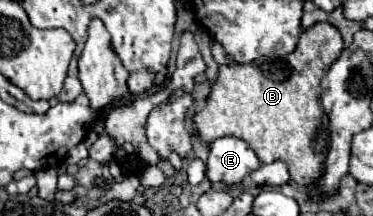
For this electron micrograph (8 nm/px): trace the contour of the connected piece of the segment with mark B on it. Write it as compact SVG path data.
M316 23L312 29L302 31L294 53L282 59L258 59L250 65L220 65L220 77L212 85L206 107L194 115L198 135L202 141L212 143L220 137L238 137L246 141L262 163L284 161L290 171L290 179L298 185L312 185L324 175L324 161L330 149L328 117L320 105L320 81L330 65L340 57L344 49L342 35L330 23Z

